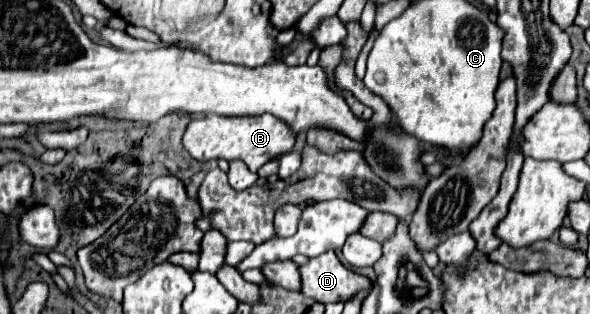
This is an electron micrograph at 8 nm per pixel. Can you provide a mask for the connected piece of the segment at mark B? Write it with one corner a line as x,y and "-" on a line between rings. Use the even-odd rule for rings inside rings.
272,114
262,116
250,116
250,118
224,118
224,116
204,116
198,120
192,120
186,126
184,132
184,148
188,154
198,160
242,160
252,172
258,172
260,166
264,166
268,160
282,156
292,150
294,146
294,132
286,122
280,122
278,118
272,118

